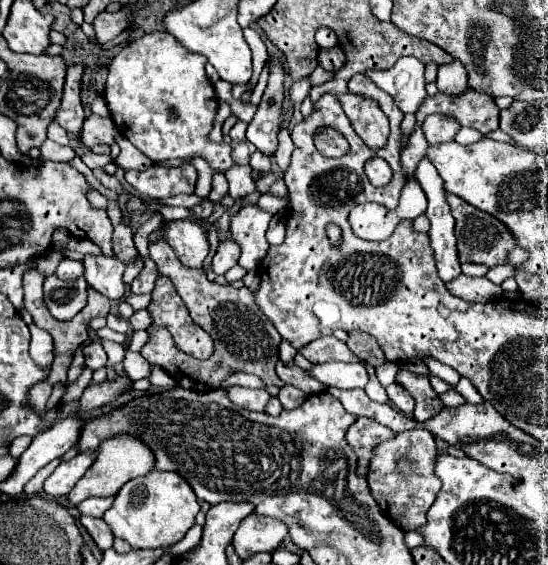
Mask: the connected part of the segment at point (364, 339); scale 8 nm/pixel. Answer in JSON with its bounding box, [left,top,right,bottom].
[346,331,386,367]

